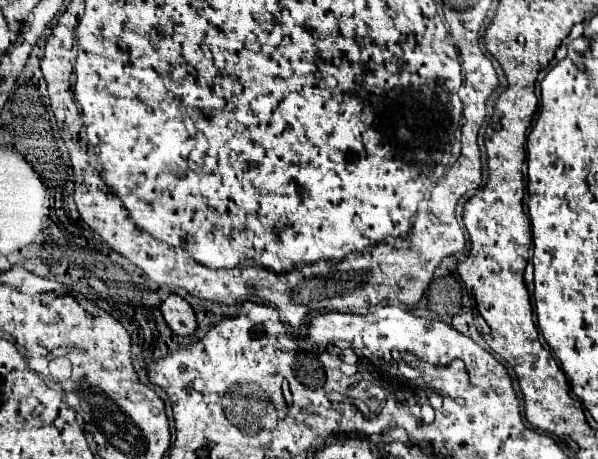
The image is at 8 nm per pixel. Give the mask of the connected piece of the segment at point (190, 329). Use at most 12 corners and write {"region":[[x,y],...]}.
{"region":[[179,295],[161,303],[161,313],[175,335],[191,335],[197,319]]}

